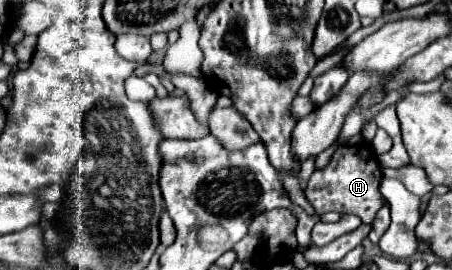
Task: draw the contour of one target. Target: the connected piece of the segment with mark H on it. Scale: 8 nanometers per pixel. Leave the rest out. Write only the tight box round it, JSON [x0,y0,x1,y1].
[305,143,381,225]

